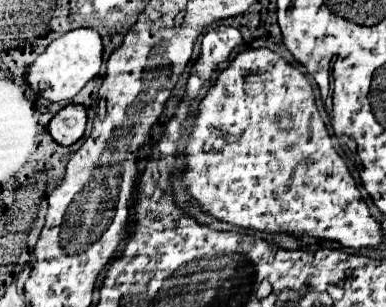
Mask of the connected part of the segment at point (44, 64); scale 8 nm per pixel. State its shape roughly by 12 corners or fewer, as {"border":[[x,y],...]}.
{"border":[[71,29],[27,69],[45,99],[71,101],[103,61],[95,29]]}

